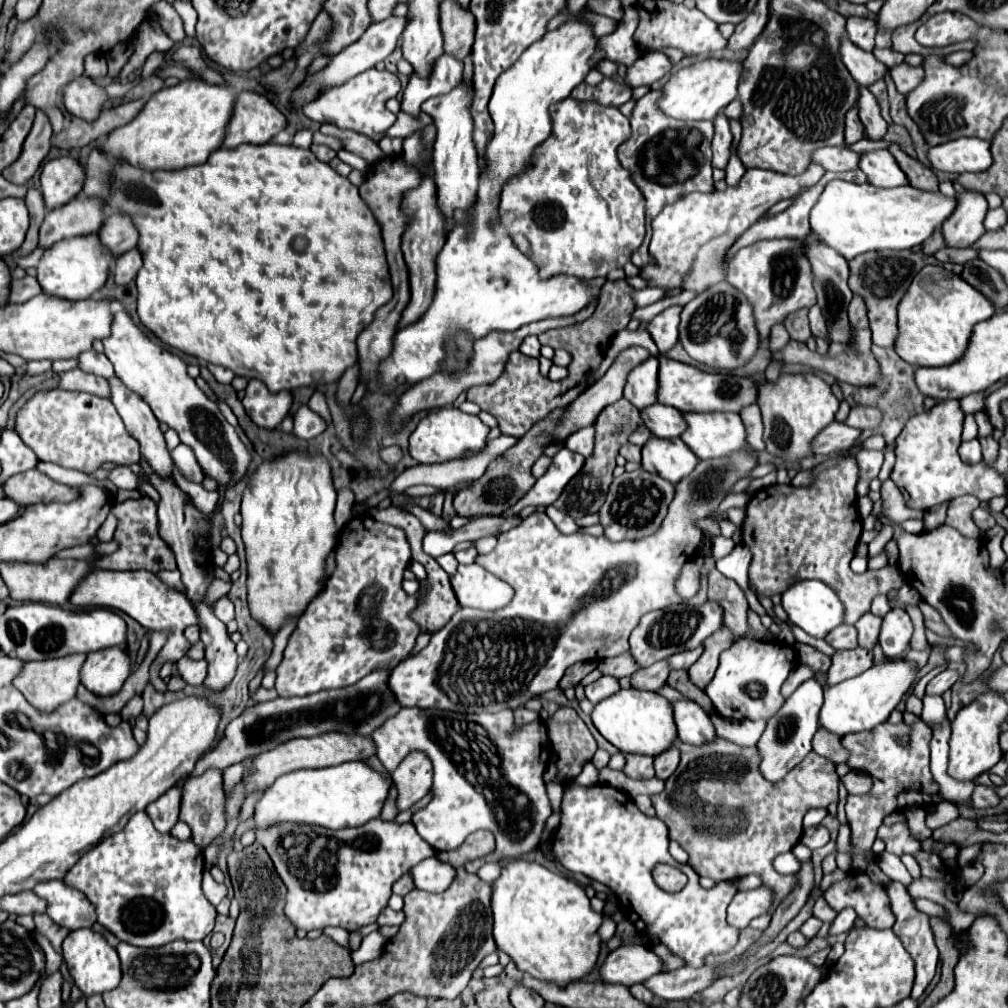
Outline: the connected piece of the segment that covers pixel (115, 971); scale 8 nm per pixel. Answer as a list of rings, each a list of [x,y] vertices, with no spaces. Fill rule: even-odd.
[[[80,928],[80,930],[68,932],[68,936],[62,942],[62,956],[66,960],[66,966],[68,966],[68,972],[74,980],[74,984],[86,996],[102,994],[120,984],[122,972],[120,972],[120,960],[118,960],[116,950],[98,932],[94,932],[90,928]]]

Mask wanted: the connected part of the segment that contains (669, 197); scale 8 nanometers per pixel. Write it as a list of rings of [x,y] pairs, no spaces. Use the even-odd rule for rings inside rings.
[[[650,90],[646,96],[642,96],[636,102],[636,108],[630,116],[632,124],[632,136],[618,148],[618,158],[624,168],[632,174],[634,184],[642,190],[646,198],[646,238],[642,246],[632,254],[630,262],[638,268],[654,264],[654,258],[648,252],[648,242],[652,236],[652,220],[660,214],[660,210],[672,202],[678,202],[682,196],[690,192],[712,192],[714,180],[712,180],[712,150],[710,142],[714,136],[714,124],[710,120],[702,122],[680,122],[674,118],[668,118],[666,114],[660,114],[660,108],[656,108],[656,102],[660,100],[660,90]],[[680,130],[686,130],[686,138],[676,142],[676,134]]]

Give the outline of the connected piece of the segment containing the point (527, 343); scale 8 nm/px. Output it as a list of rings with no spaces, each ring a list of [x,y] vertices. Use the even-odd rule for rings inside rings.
[[[528,336],[522,342],[520,352],[522,354],[528,354],[528,356],[534,356],[534,358],[540,358],[540,342],[538,342],[538,336]]]

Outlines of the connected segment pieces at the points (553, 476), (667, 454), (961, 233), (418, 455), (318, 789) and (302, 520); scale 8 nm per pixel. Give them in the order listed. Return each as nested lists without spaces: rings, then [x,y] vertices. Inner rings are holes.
[[[562,448],[554,458],[550,468],[546,470],[544,476],[536,480],[532,490],[508,512],[504,512],[502,518],[510,518],[510,514],[520,512],[526,506],[550,506],[564,490],[564,486],[580,472],[580,466],[586,462],[582,454],[576,454],[568,448]]]
[[[652,436],[642,446],[642,468],[662,476],[672,484],[688,476],[696,464],[698,464],[696,454],[692,454],[692,450],[688,450],[688,446],[680,438],[660,440]]]
[[[974,190],[960,192],[956,198],[960,198],[960,206],[956,206],[952,218],[944,222],[942,234],[946,238],[946,246],[968,248],[986,232],[982,222],[988,210],[988,202],[980,192]]]
[[[438,408],[424,416],[418,424],[418,428],[410,436],[410,456],[418,460],[420,464],[434,464],[434,462],[448,462],[456,458],[464,458],[468,450],[476,454],[476,450],[482,450],[486,446],[486,436],[490,428],[478,418],[464,414],[458,408]]]
[[[344,762],[328,768],[294,770],[280,776],[256,804],[256,828],[268,828],[276,822],[318,824],[324,828],[350,828],[366,824],[380,816],[392,780],[372,770],[366,762]]]
[[[306,452],[286,454],[270,464],[262,464],[252,472],[250,482],[242,500],[242,540],[246,548],[248,564],[248,606],[250,614],[262,624],[272,636],[292,618],[304,614],[308,604],[322,592],[322,580],[326,576],[326,558],[336,546],[336,524],[334,524],[336,490],[332,486],[330,464],[322,456],[310,456]]]

